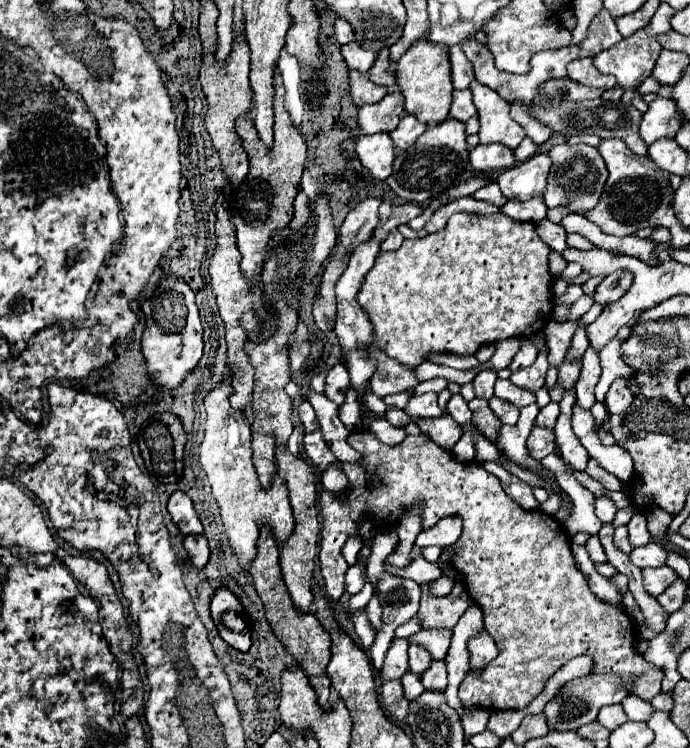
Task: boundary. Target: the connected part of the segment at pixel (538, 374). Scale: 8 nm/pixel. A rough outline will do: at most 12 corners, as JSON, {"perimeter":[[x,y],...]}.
{"perimeter":[[543,335],[529,337],[537,359],[511,373],[511,381],[535,393],[545,385],[547,345]]}

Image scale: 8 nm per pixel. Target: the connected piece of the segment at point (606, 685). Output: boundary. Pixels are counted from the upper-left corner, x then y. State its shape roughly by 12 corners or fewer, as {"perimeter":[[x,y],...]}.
{"perimeter":[[615,675],[567,681],[545,705],[551,731],[577,731],[629,693]]}

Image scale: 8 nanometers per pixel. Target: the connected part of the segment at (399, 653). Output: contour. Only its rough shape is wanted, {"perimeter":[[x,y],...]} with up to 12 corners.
{"perimeter":[[393,639],[381,669],[381,683],[407,671],[405,639]]}

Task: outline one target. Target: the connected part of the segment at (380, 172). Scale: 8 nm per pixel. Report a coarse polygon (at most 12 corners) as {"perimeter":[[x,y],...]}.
{"perimeter":[[389,133],[357,139],[361,165],[375,179],[391,175]]}

